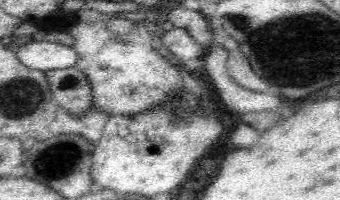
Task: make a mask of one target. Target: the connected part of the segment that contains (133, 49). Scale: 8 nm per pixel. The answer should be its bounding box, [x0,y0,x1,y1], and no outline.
[68,19,184,117]

